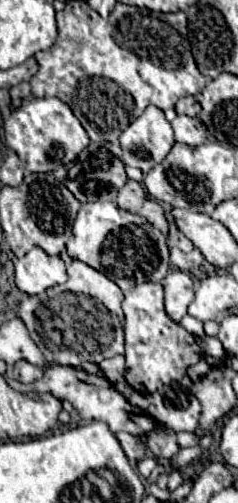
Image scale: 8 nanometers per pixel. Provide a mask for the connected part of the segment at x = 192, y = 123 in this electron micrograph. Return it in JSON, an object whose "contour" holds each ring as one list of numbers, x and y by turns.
{"contour":[[178,115,172,121,172,129,176,133,176,141,196,147,206,143,206,125,202,125,202,121,198,117,186,117,186,115]]}

